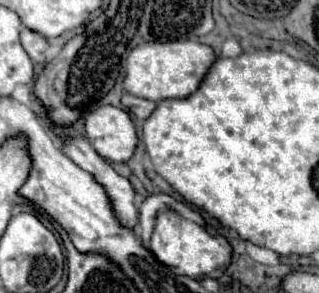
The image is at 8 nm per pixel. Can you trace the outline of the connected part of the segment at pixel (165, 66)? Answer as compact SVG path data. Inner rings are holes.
M175 40L175 42L147 42L133 48L125 68L125 90L133 96L161 102L167 98L187 98L201 86L201 78L209 72L209 66L217 60L211 46L197 40Z

